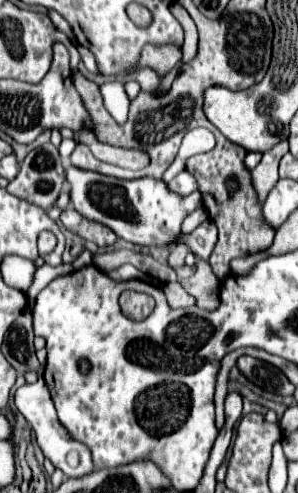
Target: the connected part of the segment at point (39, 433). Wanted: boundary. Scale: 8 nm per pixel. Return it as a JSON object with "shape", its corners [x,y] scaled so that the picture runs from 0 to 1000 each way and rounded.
{"shape":[[[121,773],[114,781],[74,781],[67,789],[54,789],[47,817],[54,817],[60,834],[81,842],[81,850],[101,858],[107,874],[121,878],[121,895],[128,895],[141,919],[181,939],[181,947],[208,951],[221,959],[221,968],[275,968],[275,963],[302,959],[302,951],[315,951],[302,911],[289,911],[289,903],[275,903],[275,899],[255,899],[221,878],[208,858],[195,854],[168,797],[161,797],[148,773]]]}

